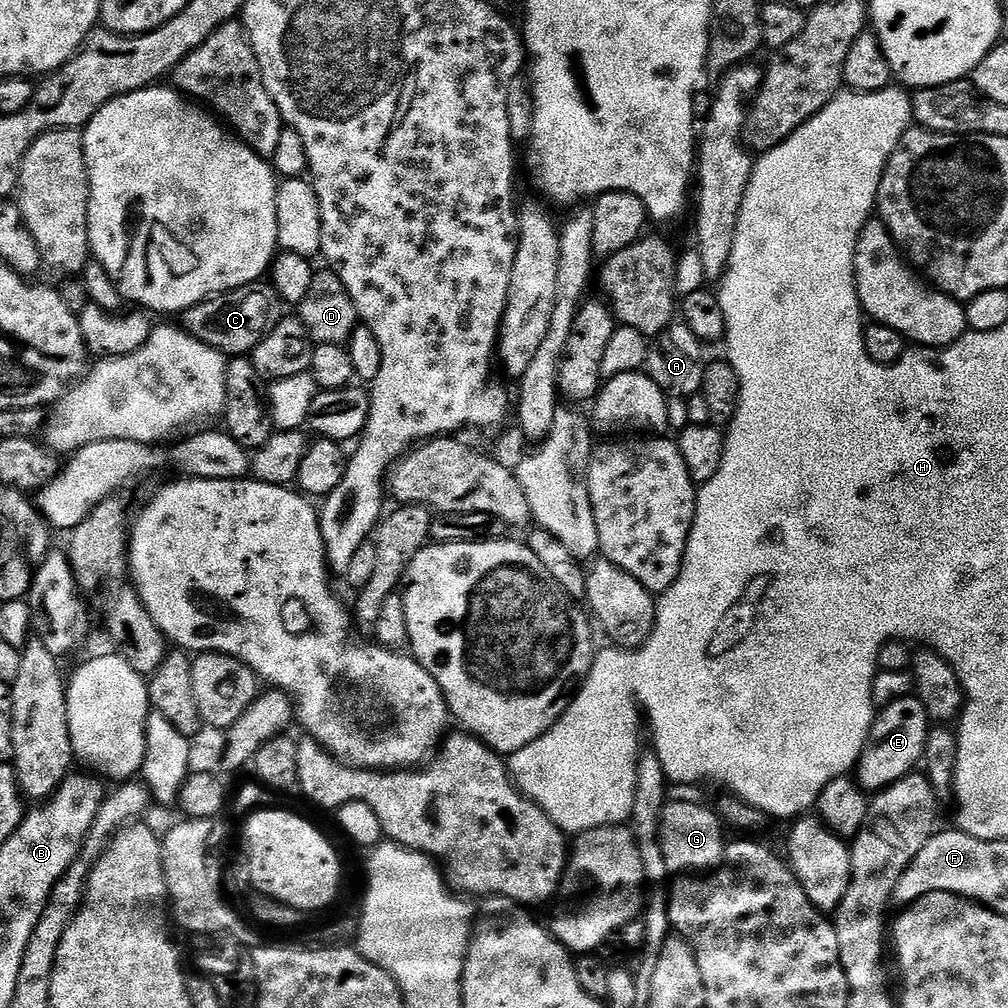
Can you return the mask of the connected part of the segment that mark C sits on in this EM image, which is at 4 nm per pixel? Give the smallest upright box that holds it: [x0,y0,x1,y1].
[178,282,286,358]

